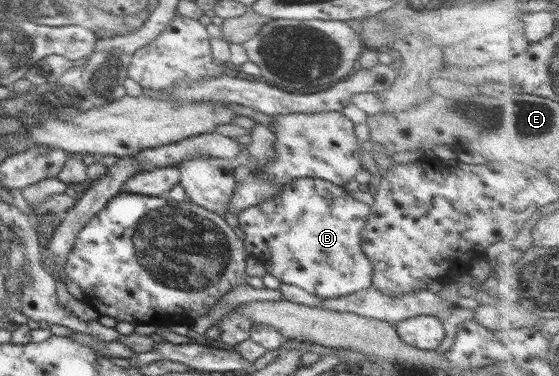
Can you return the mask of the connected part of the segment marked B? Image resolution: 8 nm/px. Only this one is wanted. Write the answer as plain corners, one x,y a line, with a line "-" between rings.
296,178
290,181
287,181
285,184
282,184
282,190
278,194
274,194
272,198
250,206
235,215
238,220
238,227
242,229
244,233
243,247
247,254
255,258
260,264
264,265
266,274
270,274
272,277
278,279
280,284
293,285
296,286
308,294
312,294
317,298
334,298
342,297
344,295
352,294
364,289
367,289
371,286
371,266
370,263
366,260
366,257
363,257
363,254
359,249
359,239
360,232
364,227
366,217
368,217
369,207
364,204
364,202
358,202
345,192
341,186
334,185
329,181
324,181
322,179
316,178

